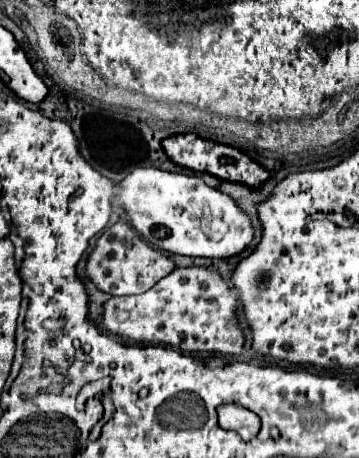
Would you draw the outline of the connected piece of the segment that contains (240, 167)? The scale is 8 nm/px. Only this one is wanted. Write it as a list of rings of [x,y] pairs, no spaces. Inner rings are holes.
[[[194,133],[172,135],[166,141],[162,141],[162,147],[174,163],[178,163],[178,165],[182,165],[190,171],[200,171],[200,173],[206,171],[206,173],[210,173],[218,179],[232,181],[232,183],[242,183],[242,185],[248,185],[252,189],[258,189],[264,181],[268,181],[272,177],[264,167],[254,163],[246,153],[238,151],[236,147],[220,145],[220,143],[214,143],[214,141],[208,141],[208,139],[200,139]]]

